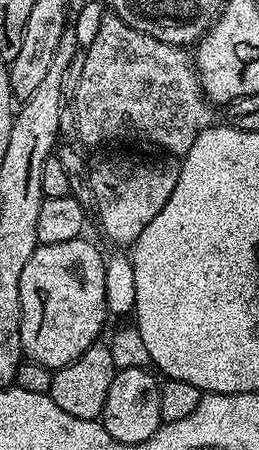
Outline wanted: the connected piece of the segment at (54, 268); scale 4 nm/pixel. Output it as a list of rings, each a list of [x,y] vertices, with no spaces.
[[[79,236],[70,239],[66,243],[37,244],[34,255],[30,255],[26,268],[22,270],[22,279],[20,280],[20,347],[23,356],[27,360],[36,361],[53,371],[61,369],[63,365],[68,365],[74,359],[78,359],[78,355],[82,355],[82,351],[86,351],[91,345],[97,344],[101,340],[100,332],[104,329],[104,320],[109,320],[110,317],[106,307],[106,295],[110,291],[110,285],[108,285],[110,284],[110,278],[106,268],[106,257],[103,257],[90,242],[84,240],[83,236]]]

